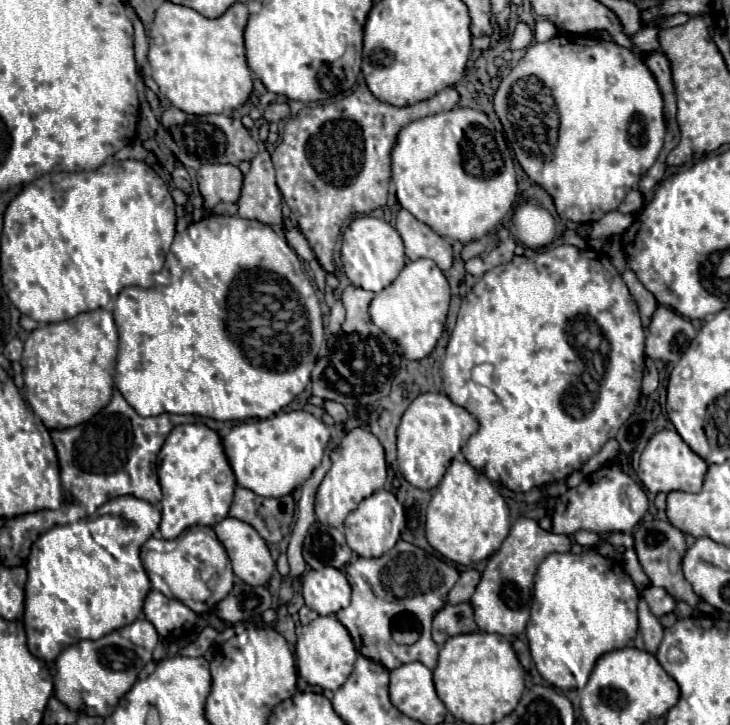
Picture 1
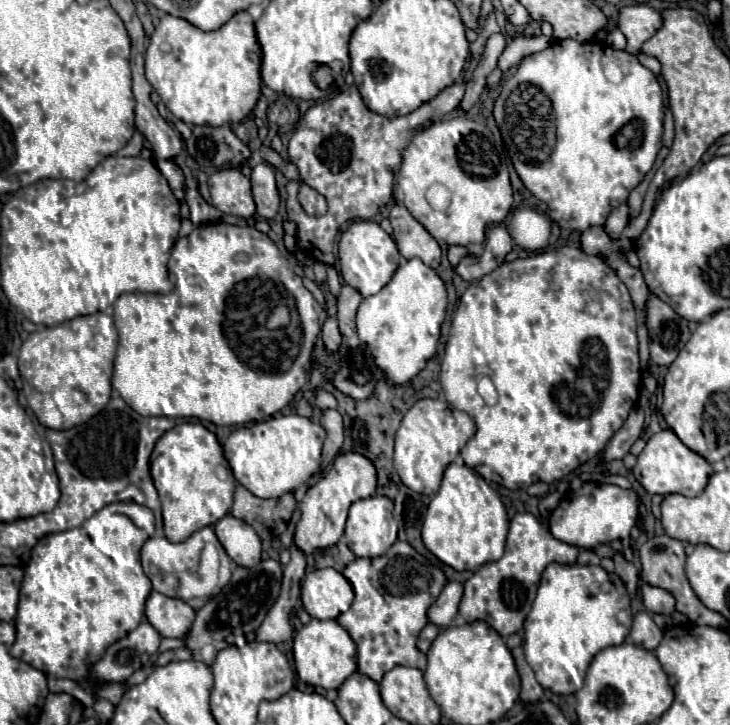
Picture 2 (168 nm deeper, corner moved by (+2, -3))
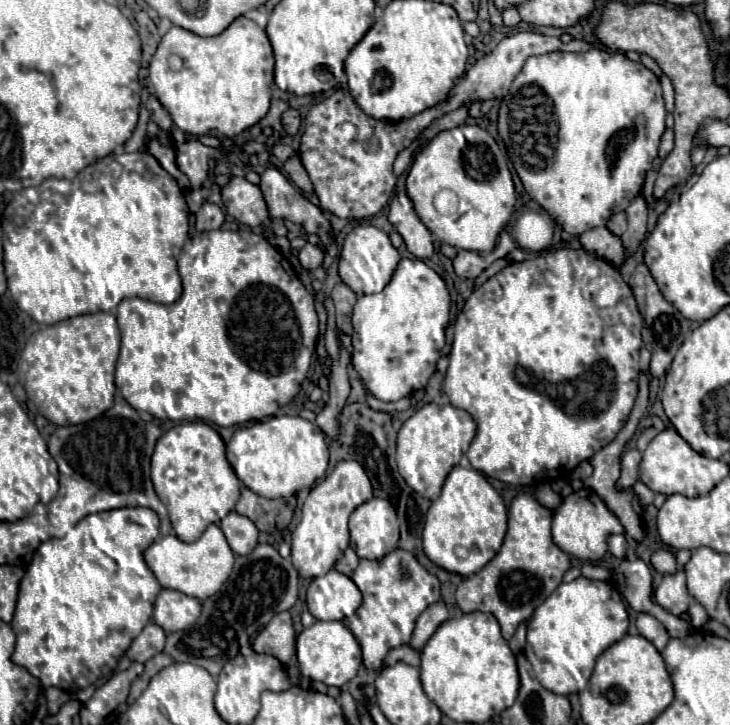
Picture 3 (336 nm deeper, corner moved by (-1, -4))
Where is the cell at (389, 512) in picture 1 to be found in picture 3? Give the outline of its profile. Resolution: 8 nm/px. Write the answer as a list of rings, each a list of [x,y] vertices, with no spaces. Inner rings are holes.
[[[373,496],[349,518],[351,544],[359,558],[377,560],[397,548],[399,524],[389,500]]]

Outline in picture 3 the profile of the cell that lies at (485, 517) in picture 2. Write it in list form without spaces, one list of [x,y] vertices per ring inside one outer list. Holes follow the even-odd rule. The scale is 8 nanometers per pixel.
[[[455,466],[443,484],[441,496],[433,500],[427,512],[423,528],[423,550],[437,566],[461,576],[471,576],[495,558],[495,554],[501,550],[505,532],[507,508],[497,490],[481,472]]]

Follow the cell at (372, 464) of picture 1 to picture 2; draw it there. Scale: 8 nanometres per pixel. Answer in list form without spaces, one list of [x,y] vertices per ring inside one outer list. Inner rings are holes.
[[[340,453],[334,459],[334,465],[324,477],[312,485],[302,503],[300,503],[300,521],[296,523],[296,533],[294,533],[294,543],[302,553],[314,555],[314,549],[326,549],[334,547],[340,537],[344,535],[344,523],[348,515],[348,507],[358,501],[372,497],[376,491],[376,469],[374,465],[360,453]]]

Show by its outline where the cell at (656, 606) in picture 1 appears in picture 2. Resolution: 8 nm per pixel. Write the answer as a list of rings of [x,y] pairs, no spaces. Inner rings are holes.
[[[642,585],[642,597],[644,597],[644,607],[652,613],[662,613],[662,615],[670,615],[674,613],[674,597],[672,593],[668,593],[666,589],[660,587],[652,587],[652,585]]]

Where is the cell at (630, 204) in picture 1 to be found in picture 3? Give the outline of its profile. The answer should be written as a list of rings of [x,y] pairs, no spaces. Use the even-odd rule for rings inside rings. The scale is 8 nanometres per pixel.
[[[619,212],[619,214],[615,214],[613,218],[609,218],[607,228],[609,228],[613,234],[623,234],[625,228],[627,228],[627,216],[625,216],[625,212]]]

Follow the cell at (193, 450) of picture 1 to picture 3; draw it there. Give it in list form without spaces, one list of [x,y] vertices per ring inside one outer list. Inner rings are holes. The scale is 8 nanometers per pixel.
[[[201,420],[185,422],[167,430],[151,458],[151,480],[165,504],[173,530],[183,542],[195,542],[209,524],[219,524],[239,498],[241,482],[225,458],[221,436]]]

